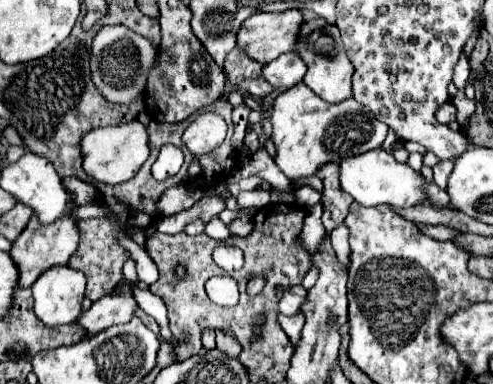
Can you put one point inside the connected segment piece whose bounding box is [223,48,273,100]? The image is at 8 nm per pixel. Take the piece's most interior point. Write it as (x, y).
(246, 74)

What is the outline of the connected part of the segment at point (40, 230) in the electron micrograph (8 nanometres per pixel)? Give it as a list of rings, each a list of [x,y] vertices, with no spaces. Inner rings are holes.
[[[33,214],[33,218],[27,224],[27,228],[13,242],[13,250],[11,250],[11,258],[19,266],[19,286],[21,288],[31,286],[39,278],[39,274],[43,270],[47,270],[49,266],[67,264],[69,262],[69,258],[77,250],[77,242],[79,242],[79,226],[77,226],[77,222],[79,220],[75,216],[63,214],[61,218],[57,218],[51,224],[41,224],[37,214]]]

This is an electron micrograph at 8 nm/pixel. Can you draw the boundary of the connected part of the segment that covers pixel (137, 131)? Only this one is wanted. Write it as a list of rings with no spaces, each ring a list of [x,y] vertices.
[[[135,118],[133,122],[121,124],[121,126],[107,126],[107,128],[95,128],[89,134],[83,136],[81,142],[83,150],[83,168],[87,174],[91,174],[99,182],[119,184],[129,178],[133,178],[143,162],[149,156],[149,134],[147,128]]]

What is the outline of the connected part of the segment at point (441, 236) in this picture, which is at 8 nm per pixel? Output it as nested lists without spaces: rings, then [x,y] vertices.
[[[415,224],[421,232],[440,241],[449,241],[457,235],[457,231],[443,225]]]

